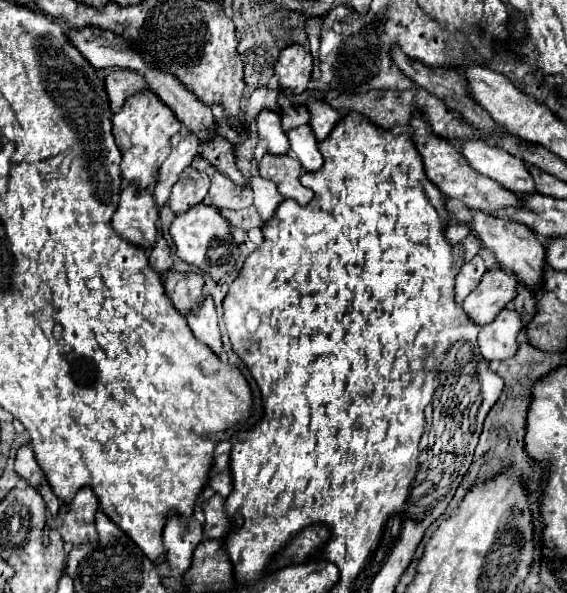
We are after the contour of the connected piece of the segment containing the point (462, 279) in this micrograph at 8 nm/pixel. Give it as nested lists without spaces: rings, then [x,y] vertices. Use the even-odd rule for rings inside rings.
[[[480,256],[472,258],[470,262],[462,264],[462,270],[458,272],[456,276],[456,286],[454,286],[454,292],[456,292],[456,304],[462,304],[464,298],[480,284],[480,278],[484,274],[486,266],[482,262]]]

